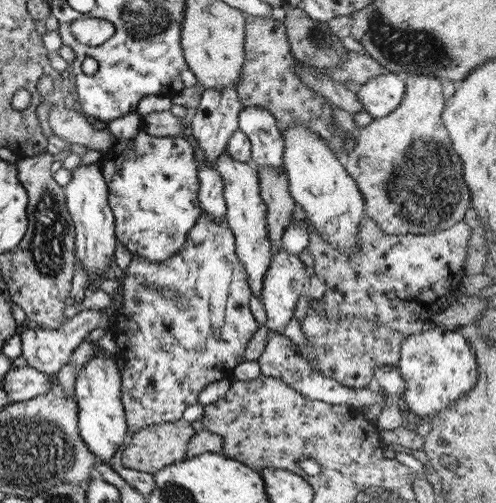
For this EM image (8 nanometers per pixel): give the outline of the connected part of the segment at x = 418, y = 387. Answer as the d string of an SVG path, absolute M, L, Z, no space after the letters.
M427 328L406 336L399 348L399 358L395 365L404 379L404 404L415 415L429 419L446 410L446 405L462 397L474 388L477 365L468 338L460 334L460 329Z

